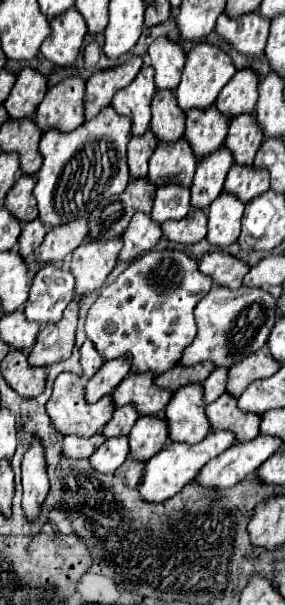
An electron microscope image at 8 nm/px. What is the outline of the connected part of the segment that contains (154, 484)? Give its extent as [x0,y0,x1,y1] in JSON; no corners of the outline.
[140,431,234,503]

